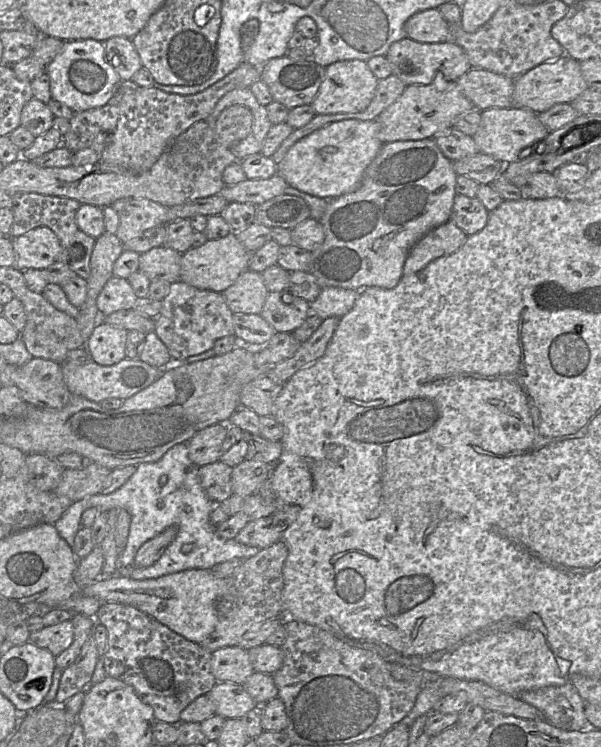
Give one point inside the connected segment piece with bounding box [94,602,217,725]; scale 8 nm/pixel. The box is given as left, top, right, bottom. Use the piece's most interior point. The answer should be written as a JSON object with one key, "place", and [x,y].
{"place":[167,671]}

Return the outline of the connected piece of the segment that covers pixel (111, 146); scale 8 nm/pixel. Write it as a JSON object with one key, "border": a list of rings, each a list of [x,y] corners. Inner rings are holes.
{"border":[[[242,63],[233,72],[219,80],[206,90],[194,95],[178,95],[166,93],[153,87],[141,87],[131,80],[122,81],[111,99],[103,106],[81,112],[74,112],[69,120],[69,130],[62,138],[62,144],[70,152],[90,148],[98,155],[98,162],[118,166],[133,174],[141,174],[149,170],[172,141],[184,133],[195,123],[205,120],[217,102],[228,92],[250,88],[261,77],[260,68]]]}

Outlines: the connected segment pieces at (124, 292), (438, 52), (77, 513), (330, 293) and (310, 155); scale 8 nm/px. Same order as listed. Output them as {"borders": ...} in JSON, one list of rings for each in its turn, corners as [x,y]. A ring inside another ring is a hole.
{"borders":[[[[113,276],[104,285],[96,301],[101,317],[108,316],[119,310],[133,309],[137,296],[127,279]]],[[[408,37],[391,44],[386,58],[392,74],[402,80],[406,86],[432,83],[437,75],[442,75],[447,81],[456,81],[472,67],[465,51],[453,41],[439,43],[420,43]]],[[[179,443],[171,447],[159,461],[144,462],[136,466],[134,474],[117,490],[111,494],[95,494],[82,500],[70,503],[62,516],[54,523],[59,535],[68,543],[74,551],[74,539],[81,527],[81,516],[89,508],[96,508],[98,511],[107,512],[110,509],[122,508],[130,514],[130,527],[126,547],[120,552],[119,564],[120,573],[134,580],[156,579],[165,575],[174,574],[188,569],[211,569],[217,565],[232,560],[246,560],[254,556],[260,549],[240,544],[235,539],[223,539],[216,533],[216,528],[210,522],[210,513],[215,505],[200,484],[198,475],[199,467],[190,459],[187,443]],[[167,477],[167,482],[161,485],[160,478]],[[178,526],[178,534],[175,540],[166,548],[162,556],[153,565],[148,567],[134,567],[134,559],[138,549],[148,540],[154,538],[168,527]]],[[[324,287],[318,297],[310,303],[311,314],[323,320],[328,317],[341,318],[355,304],[360,291],[340,287]]],[[[378,117],[374,120],[341,120],[315,130],[296,142],[277,165],[279,173],[290,187],[324,199],[334,199],[355,191],[361,183],[366,168],[374,160],[383,142],[379,139],[380,126]]]]}

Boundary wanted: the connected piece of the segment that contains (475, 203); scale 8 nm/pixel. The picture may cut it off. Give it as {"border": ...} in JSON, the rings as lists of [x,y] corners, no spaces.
{"border":[[[456,194],[450,220],[469,236],[486,226],[488,215],[489,211],[478,198]]]}

